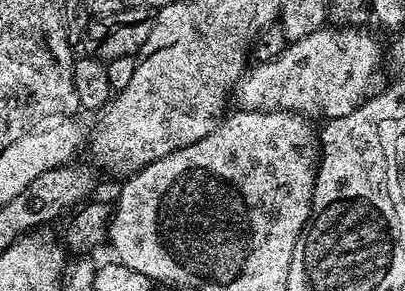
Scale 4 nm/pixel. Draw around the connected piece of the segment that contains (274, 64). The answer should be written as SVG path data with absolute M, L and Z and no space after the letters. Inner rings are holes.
M326 27L286 44L278 57L254 64L237 82L236 104L240 108L263 113L300 113L310 119L332 119L355 111L355 107L359 107L374 92L373 80L377 77L381 57L383 61L383 45L381 49L380 43L371 34L361 32L365 31L357 27Z

